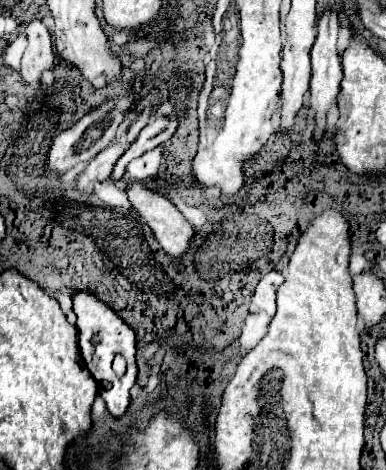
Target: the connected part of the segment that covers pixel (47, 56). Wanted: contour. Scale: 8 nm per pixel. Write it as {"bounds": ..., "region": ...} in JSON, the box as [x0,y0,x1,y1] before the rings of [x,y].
{"bounds":[22,17,54,89],"region":[[[34,17],[28,27],[26,27],[26,39],[28,47],[22,57],[22,79],[34,87],[40,89],[40,77],[44,71],[52,69],[54,65],[54,49],[52,49],[52,39],[48,33],[48,27],[44,25],[42,19]]]}

